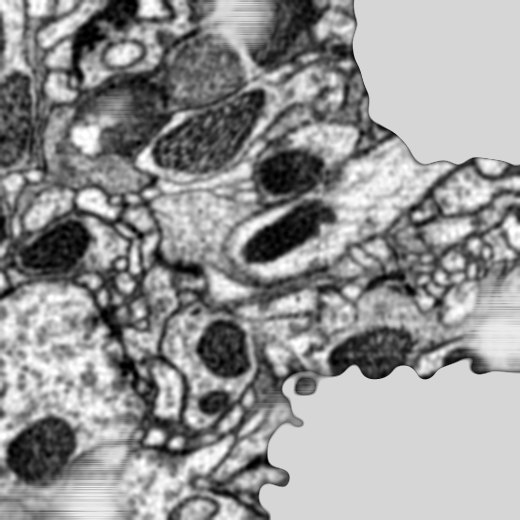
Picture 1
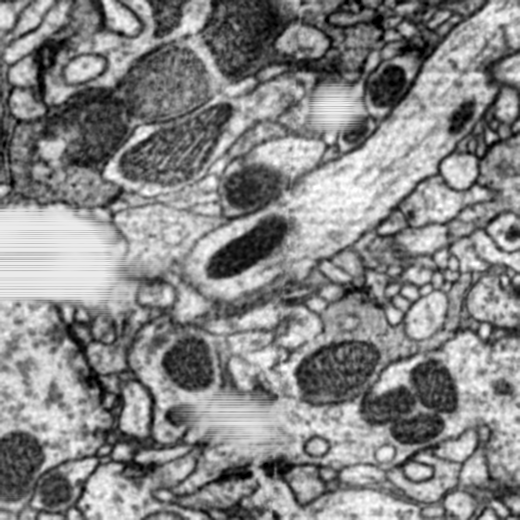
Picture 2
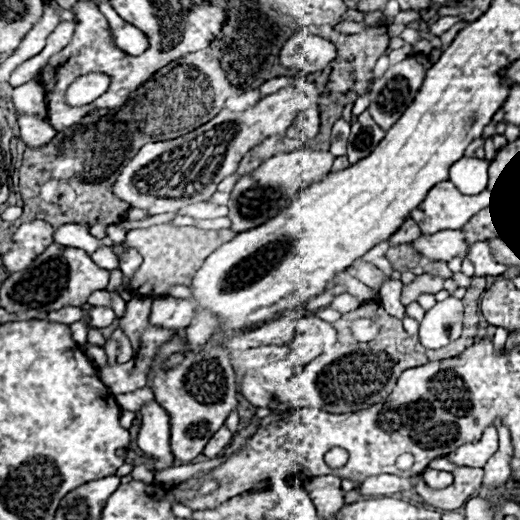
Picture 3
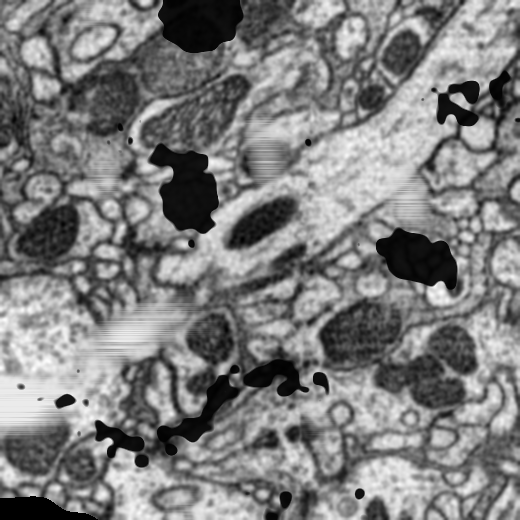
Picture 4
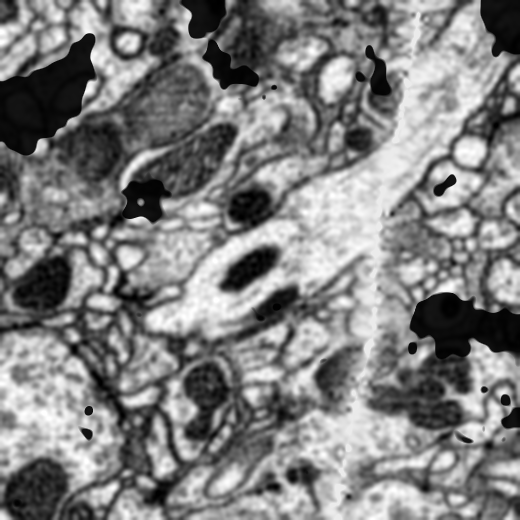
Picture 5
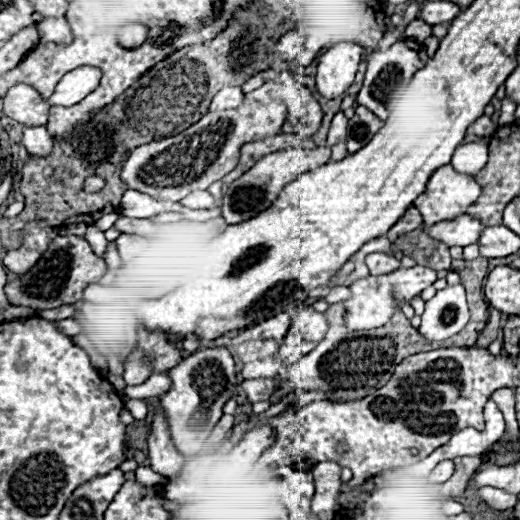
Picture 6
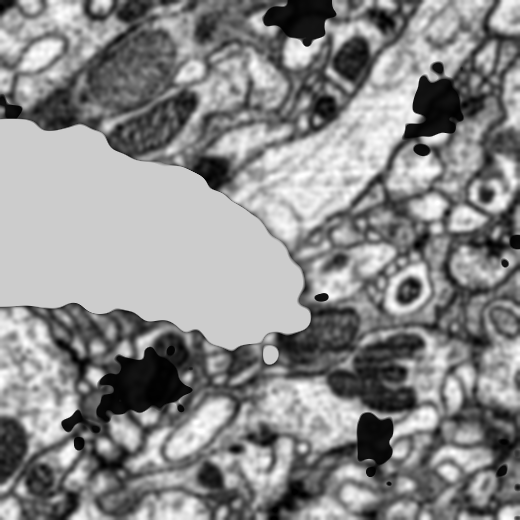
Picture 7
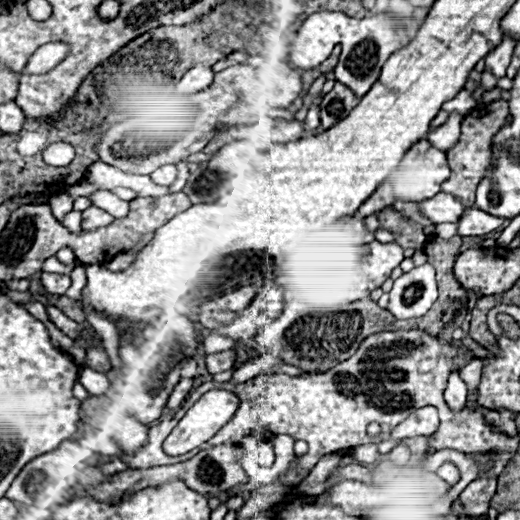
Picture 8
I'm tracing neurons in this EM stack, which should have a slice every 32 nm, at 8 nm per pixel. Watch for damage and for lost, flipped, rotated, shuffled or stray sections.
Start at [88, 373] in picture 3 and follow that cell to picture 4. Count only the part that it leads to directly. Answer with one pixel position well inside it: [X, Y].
[47, 376]

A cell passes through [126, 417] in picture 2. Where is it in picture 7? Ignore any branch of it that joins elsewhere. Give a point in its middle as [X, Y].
[121, 429]

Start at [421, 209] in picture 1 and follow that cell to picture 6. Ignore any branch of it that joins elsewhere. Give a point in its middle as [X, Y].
[413, 220]

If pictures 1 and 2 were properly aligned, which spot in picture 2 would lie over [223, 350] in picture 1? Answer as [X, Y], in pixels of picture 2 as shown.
[190, 363]

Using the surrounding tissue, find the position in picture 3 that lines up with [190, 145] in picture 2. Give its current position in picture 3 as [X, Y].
[200, 160]

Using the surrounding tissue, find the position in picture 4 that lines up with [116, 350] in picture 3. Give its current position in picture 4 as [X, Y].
[122, 303]

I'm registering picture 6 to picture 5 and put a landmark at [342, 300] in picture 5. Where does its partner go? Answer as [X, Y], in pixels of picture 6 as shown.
[342, 291]

